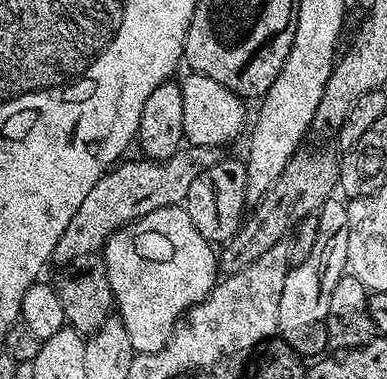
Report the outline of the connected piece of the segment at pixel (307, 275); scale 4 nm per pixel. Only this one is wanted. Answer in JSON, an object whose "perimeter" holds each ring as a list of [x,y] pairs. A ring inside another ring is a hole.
{"perimeter":[[[332,196],[317,211],[319,227],[315,230],[315,243],[307,254],[307,259],[300,266],[292,265],[287,271],[285,292],[281,292],[278,333],[296,350],[300,356],[307,354],[322,355],[328,349],[327,317],[329,316],[329,299],[337,280],[348,269],[349,252],[349,216],[347,202],[342,197]]]}

